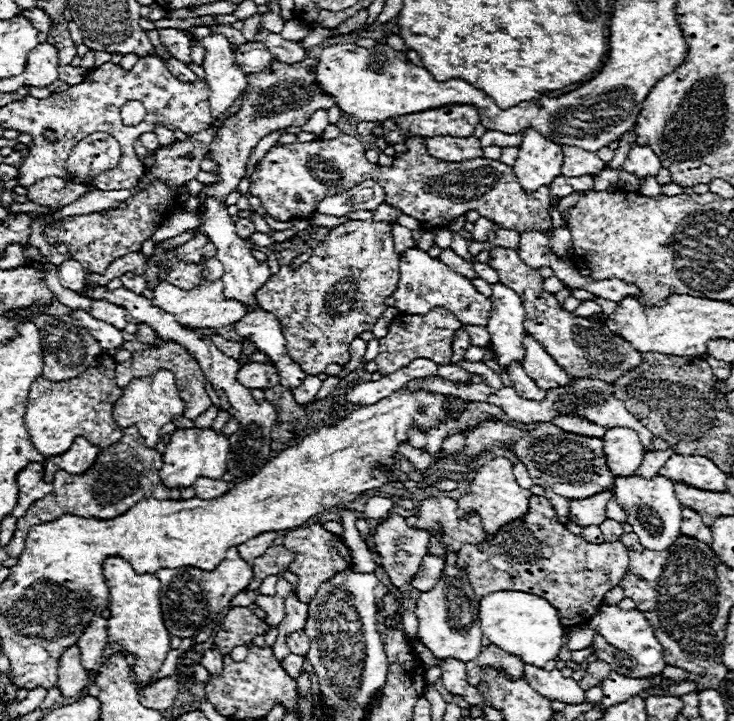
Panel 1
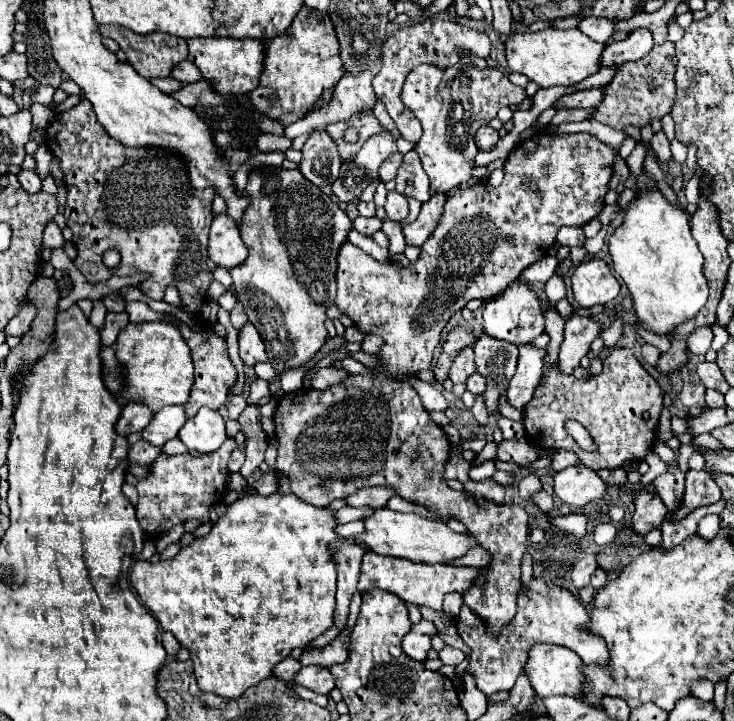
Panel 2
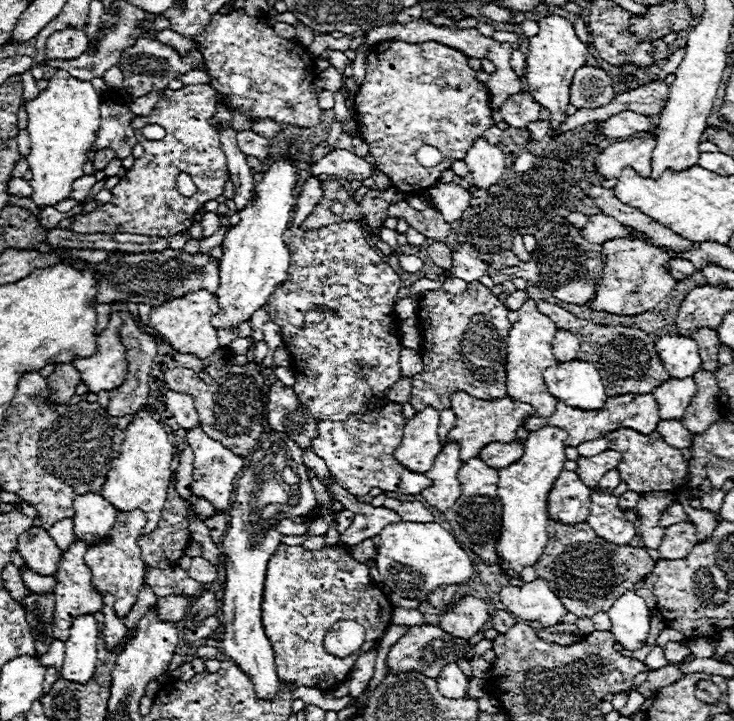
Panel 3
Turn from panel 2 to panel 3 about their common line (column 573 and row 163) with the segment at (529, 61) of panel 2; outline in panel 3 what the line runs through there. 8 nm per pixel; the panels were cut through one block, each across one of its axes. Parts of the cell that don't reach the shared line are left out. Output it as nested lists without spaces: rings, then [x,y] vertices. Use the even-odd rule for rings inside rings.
[[[64,70],[48,80],[48,88],[40,92],[36,100],[26,104],[28,112],[28,134],[30,134],[30,154],[28,164],[32,170],[32,196],[30,200],[38,208],[56,206],[58,202],[70,198],[72,182],[84,176],[82,168],[88,162],[86,152],[96,140],[96,130],[100,128],[100,96],[90,82],[72,78]]]

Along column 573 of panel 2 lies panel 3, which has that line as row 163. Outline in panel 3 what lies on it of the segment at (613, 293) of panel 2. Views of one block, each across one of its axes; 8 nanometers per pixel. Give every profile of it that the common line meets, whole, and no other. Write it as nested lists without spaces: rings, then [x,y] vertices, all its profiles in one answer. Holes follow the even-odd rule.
[[[290,160],[274,162],[268,172],[254,174],[254,188],[256,202],[240,212],[242,220],[230,228],[222,242],[224,256],[220,258],[220,286],[216,290],[220,312],[212,316],[216,330],[238,328],[242,322],[248,322],[258,308],[270,302],[274,290],[284,284],[288,276],[290,258],[282,236],[290,228],[296,204],[296,166],[292,166]]]

